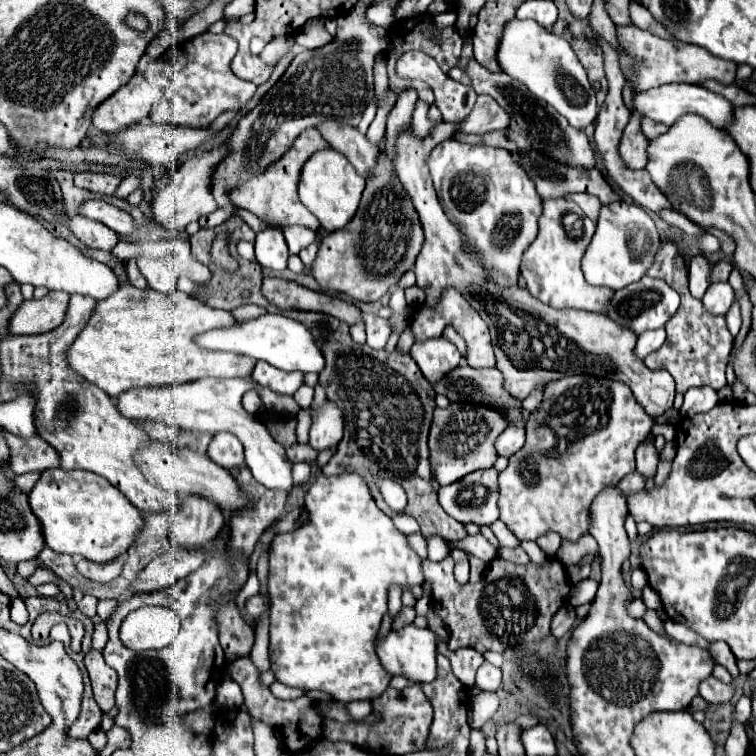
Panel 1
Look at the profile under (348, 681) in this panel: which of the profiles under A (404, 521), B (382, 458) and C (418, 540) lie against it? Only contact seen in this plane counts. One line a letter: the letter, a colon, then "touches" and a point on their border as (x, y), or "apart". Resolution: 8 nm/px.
A: touches (398, 527)
B: touches (345, 472)
C: touches (412, 549)

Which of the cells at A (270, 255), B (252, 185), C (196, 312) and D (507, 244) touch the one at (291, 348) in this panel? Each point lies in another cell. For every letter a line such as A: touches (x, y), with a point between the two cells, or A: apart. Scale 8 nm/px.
A: apart
B: apart
C: touches (220, 350)
D: apart

